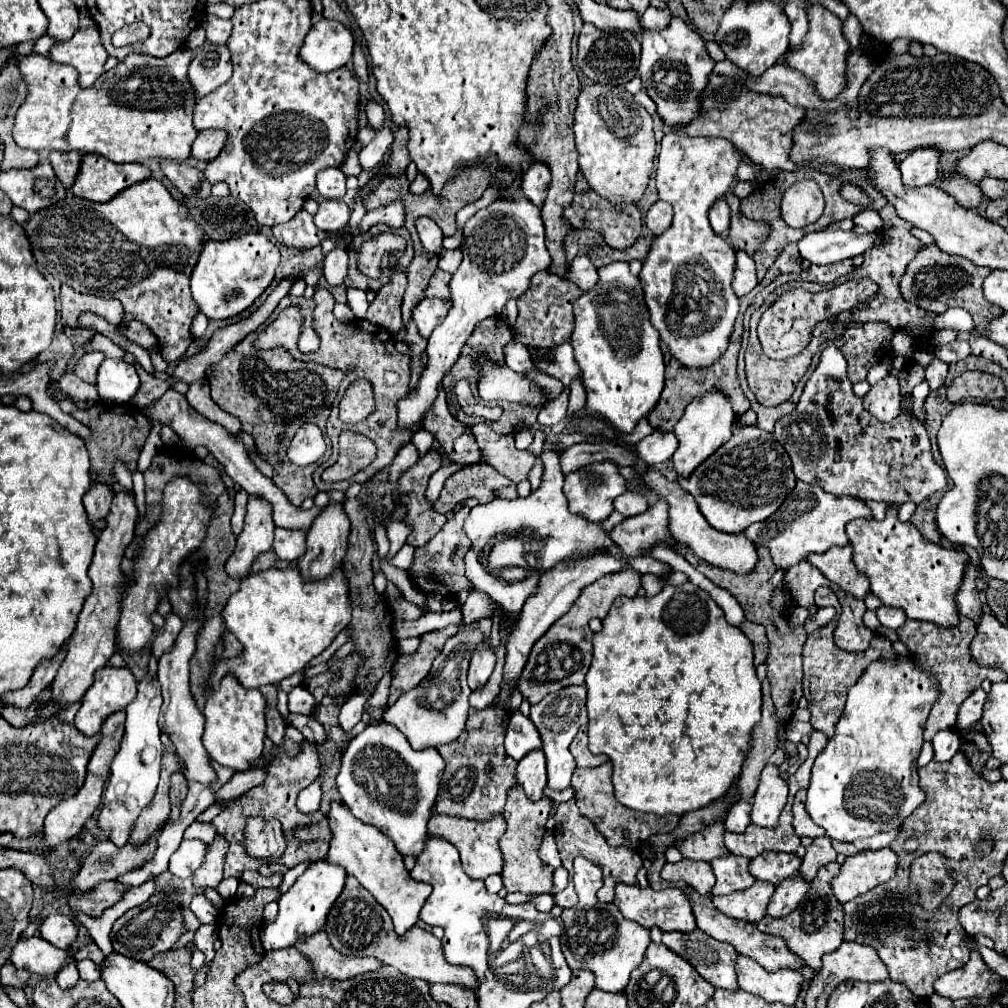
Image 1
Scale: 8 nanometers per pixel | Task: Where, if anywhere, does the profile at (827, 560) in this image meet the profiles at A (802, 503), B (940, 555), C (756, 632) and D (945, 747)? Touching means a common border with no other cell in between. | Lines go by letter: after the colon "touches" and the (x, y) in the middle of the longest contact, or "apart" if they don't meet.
A: touches (827, 549)
B: touches (858, 568)
C: apart
D: apart

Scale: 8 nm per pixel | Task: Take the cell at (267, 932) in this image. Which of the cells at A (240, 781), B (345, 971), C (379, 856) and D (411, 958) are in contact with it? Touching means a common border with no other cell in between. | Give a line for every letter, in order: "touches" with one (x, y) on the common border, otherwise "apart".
A: apart
B: touches (308, 936)
C: touches (337, 864)
D: touches (334, 902)

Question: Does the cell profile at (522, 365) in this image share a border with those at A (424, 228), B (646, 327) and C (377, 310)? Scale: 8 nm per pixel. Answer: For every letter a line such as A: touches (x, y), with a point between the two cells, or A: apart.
A: apart
B: apart
C: apart

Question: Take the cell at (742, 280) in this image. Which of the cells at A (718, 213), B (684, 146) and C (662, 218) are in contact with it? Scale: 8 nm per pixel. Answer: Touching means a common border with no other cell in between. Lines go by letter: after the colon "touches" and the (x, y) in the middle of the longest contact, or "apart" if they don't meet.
A: apart
B: touches (733, 276)
C: apart

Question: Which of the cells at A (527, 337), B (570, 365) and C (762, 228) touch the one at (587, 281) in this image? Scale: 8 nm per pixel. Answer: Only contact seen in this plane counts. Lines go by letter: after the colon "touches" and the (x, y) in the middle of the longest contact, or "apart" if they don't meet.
A: touches (574, 284)
B: apart
C: apart

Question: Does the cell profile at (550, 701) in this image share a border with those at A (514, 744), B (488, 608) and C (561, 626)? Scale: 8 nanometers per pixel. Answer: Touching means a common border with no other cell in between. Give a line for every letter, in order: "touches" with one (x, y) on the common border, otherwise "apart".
A: touches (537, 731)
B: apart
C: touches (556, 691)

